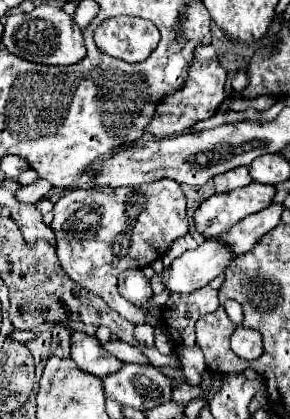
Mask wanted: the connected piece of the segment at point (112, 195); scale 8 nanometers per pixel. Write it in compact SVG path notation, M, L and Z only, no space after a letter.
M160 179L140 187L120 187L120 189L78 189L68 191L60 201L54 205L54 239L56 239L56 253L62 269L84 289L100 295L114 311L118 311L126 321L140 325L144 323L144 311L128 303L116 287L116 277L124 269L142 269L152 261L160 259L168 247L182 235L188 233L186 221L186 197L182 187L176 181Z

